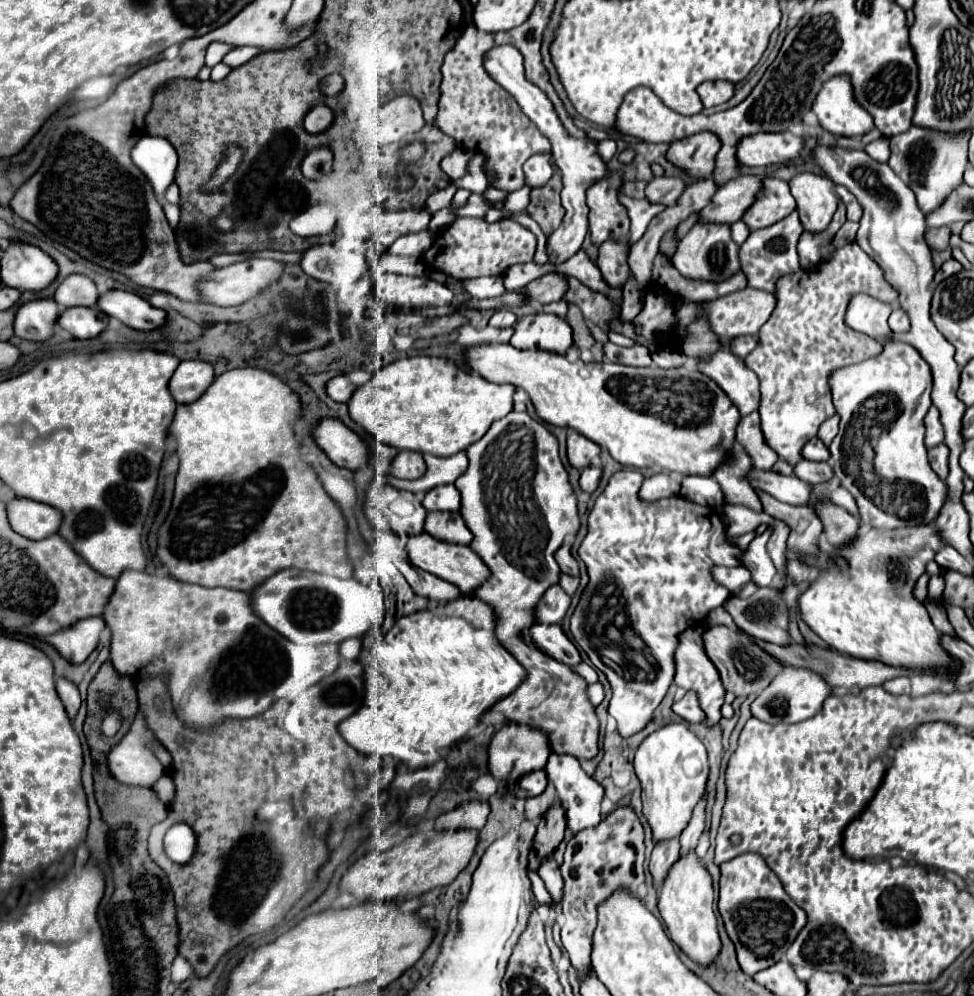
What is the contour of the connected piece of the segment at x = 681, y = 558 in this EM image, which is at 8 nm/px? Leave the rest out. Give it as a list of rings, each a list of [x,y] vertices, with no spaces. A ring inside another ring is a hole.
[[[619,470],[611,476],[605,492],[595,500],[589,514],[589,532],[579,548],[579,556],[587,564],[591,580],[571,618],[571,634],[575,642],[587,652],[593,666],[607,676],[613,688],[609,714],[617,720],[617,732],[623,738],[635,736],[653,720],[655,708],[661,704],[673,682],[673,652],[679,644],[679,634],[689,626],[703,622],[709,610],[721,606],[731,596],[725,586],[715,582],[711,568],[739,566],[741,554],[739,548],[727,542],[725,526],[713,508],[691,504],[691,500],[683,500],[681,496],[643,502],[639,500],[641,482],[641,472]],[[607,644],[617,644],[617,648],[607,650],[611,648]]]

